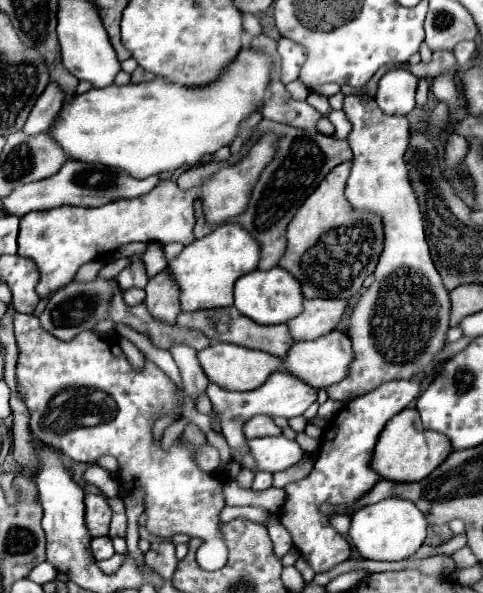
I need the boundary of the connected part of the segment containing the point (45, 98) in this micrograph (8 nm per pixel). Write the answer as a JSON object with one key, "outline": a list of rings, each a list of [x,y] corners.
{"outline":[[[50,82],[46,86],[46,90],[40,94],[40,98],[36,100],[36,104],[34,104],[22,130],[28,134],[46,132],[52,126],[56,112],[62,108],[62,102],[64,102],[64,90],[60,88],[60,84]]]}

